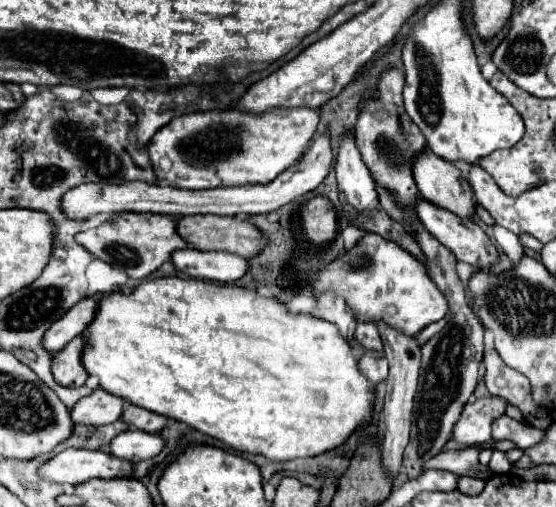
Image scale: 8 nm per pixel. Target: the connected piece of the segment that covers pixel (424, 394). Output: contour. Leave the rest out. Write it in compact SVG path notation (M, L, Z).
M423 225L421 235L415 235L417 243L421 245L425 257L427 257L427 273L433 279L433 283L439 287L439 291L445 295L449 303L451 319L445 325L445 329L437 335L433 335L423 347L421 347L421 371L419 371L419 385L413 405L413 419L411 419L411 441L405 449L403 469L409 475L409 479L415 479L421 475L423 461L435 457L439 449L449 441L453 425L457 417L461 415L461 409L473 395L479 379L479 365L483 359L483 325L473 315L473 311L467 305L463 283L455 271L455 255L441 245Z

